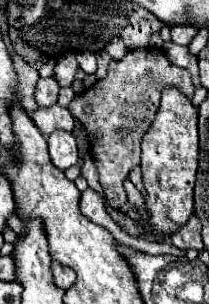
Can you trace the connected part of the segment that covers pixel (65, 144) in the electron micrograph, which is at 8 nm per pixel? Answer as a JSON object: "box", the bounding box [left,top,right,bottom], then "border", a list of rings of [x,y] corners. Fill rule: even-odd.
{"box":[48,130,78,170],"border":[[[54,130],[48,136],[48,148],[50,148],[52,164],[60,170],[66,170],[78,162],[78,146],[72,132]]]}

